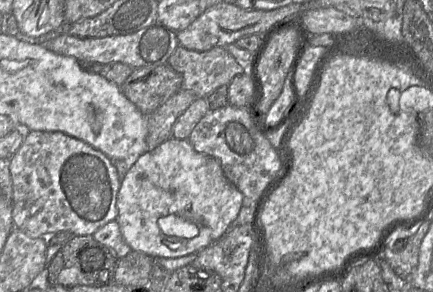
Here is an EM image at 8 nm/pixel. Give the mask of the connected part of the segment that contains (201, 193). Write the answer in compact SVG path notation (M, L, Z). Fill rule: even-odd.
M170 137L134 160L121 179L117 195L117 222L125 242L133 251L150 256L182 257L199 253L216 242L237 218L243 194L225 176L220 163L196 151L188 139Z

